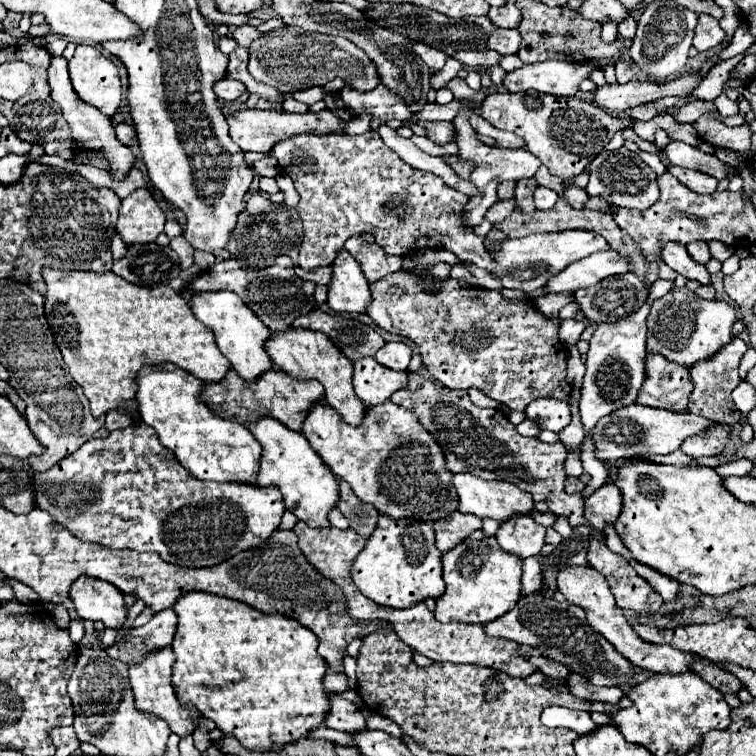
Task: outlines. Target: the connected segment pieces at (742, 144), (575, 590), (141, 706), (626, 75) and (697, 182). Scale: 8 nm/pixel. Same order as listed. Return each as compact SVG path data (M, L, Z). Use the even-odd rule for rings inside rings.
M703 115L695 127L703 133L703 139L715 147L725 147L749 155L751 149L751 129L747 125L727 127L711 115Z
M569 567L569 569L561 571L561 575L557 577L557 585L559 585L559 591L567 597L567 601L577 603L585 609L589 625L597 633L601 633L633 665L637 665L641 669L647 669L651 673L669 673L669 675L681 675L681 673L691 671L691 665L693 665L693 655L691 653L679 651L679 649L669 647L669 645L645 643L643 639L637 637L637 633L627 623L623 611L615 605L613 593L611 593L609 585L605 583L605 577L599 571L593 571L591 567Z
M161 649L161 651L153 651L149 653L141 663L137 665L129 665L129 675L131 675L131 685L135 691L135 703L137 709L143 713L153 713L159 719L169 723L169 729L179 735L191 735L197 729L197 721L199 715L191 709L191 707L181 707L181 703L177 703L175 691L173 691L173 683L171 683L171 669L175 663L175 655L171 649Z
M617 59L615 69L617 69L617 81L619 83L627 83L627 81L631 81L635 77L635 73L631 69L631 63L627 63L625 59Z
M671 165L669 167L669 173L675 175L685 187L689 187L695 193L713 193L717 189L717 179L713 179L711 175L705 175L701 171Z

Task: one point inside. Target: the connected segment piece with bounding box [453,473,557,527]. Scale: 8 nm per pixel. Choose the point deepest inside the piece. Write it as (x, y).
(499, 500)

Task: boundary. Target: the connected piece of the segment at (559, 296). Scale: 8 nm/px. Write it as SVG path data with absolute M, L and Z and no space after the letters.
M556 293L538 297L534 300L534 303L546 317L556 317L560 310L573 300L573 293Z

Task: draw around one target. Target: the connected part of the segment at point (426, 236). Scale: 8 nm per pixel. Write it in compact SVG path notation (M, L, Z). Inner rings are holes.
M367 131L363 135L347 135L347 133L321 135L321 137L297 135L297 139L285 139L277 143L271 155L277 157L279 167L293 179L295 189L301 197L297 205L297 213L303 221L303 245L299 251L299 267L303 271L313 271L317 267L333 265L335 257L343 249L343 243L349 237L363 235L363 233L371 233L375 237L375 243L387 255L401 257L415 249L439 247L439 249L453 251L461 261L475 263L485 271L493 267L493 259L489 259L489 253L483 247L483 239L475 235L473 227L469 227L463 221L463 213L469 197L457 189L451 189L441 177L407 165L397 153L385 147L377 131Z

